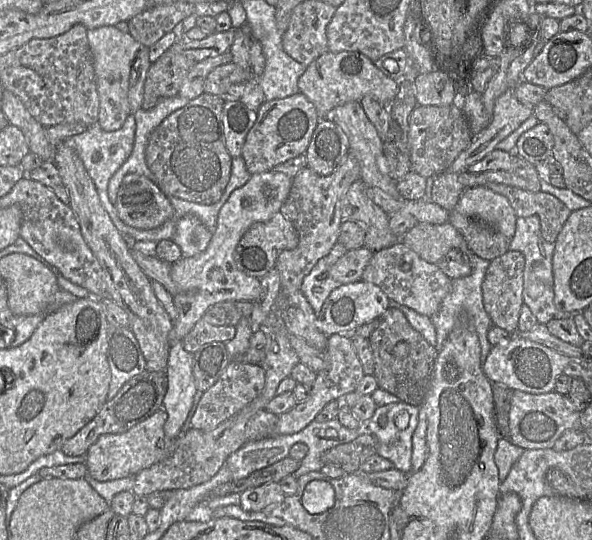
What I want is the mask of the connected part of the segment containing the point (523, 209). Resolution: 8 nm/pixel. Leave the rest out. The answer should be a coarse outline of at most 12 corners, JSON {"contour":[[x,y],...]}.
{"contour":[[462,172],[465,188],[485,186],[505,196],[517,217],[536,215],[554,243],[571,210],[554,195],[491,183]]}

